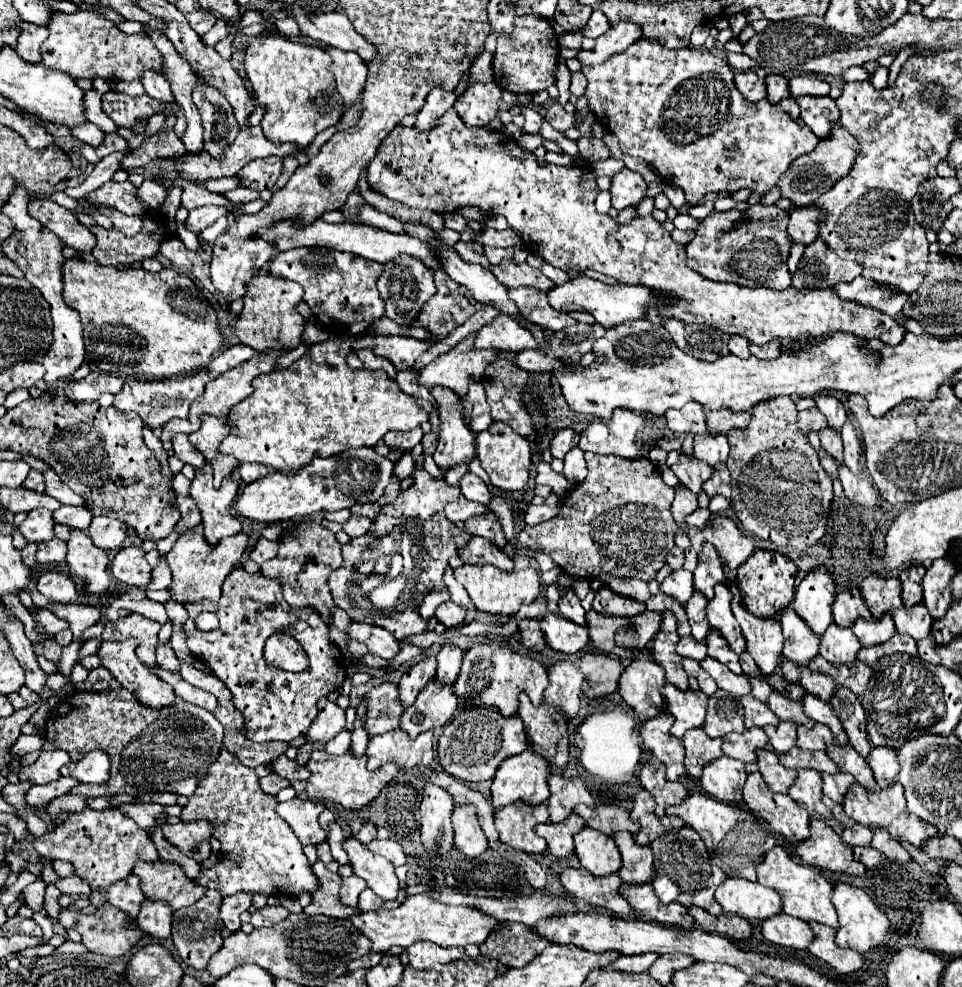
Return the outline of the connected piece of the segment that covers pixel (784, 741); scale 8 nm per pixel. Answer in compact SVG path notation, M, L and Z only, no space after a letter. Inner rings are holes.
M781 721L779 725L767 725L765 733L769 735L769 743L773 745L773 749L777 753L789 751L795 745L795 741L797 741L793 721Z

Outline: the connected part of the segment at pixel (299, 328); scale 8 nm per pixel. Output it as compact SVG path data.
M271 273L253 275L253 279L245 285L243 303L243 311L237 315L235 321L235 333L243 345L265 351L269 347L295 349L301 343L305 319L299 311L295 311L297 305L303 303L303 289L299 283L277 279Z

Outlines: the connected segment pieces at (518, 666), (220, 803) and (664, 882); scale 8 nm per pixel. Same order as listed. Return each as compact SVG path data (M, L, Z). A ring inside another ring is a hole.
M477 643L465 651L463 667L459 679L453 683L453 691L465 699L479 701L481 705L495 705L501 715L515 715L517 713L517 695L525 691L531 697L533 705L541 705L543 691L547 687L547 669L529 655L513 651L509 645L499 643Z
M223 749L217 763L209 767L205 781L197 785L197 791L181 811L181 821L205 819L213 823L215 837L221 841L221 861L211 869L203 869L201 877L195 881L207 889L221 891L223 897L237 891L247 891L251 895L299 895L307 891L313 895L319 887L319 879L309 867L293 829L287 821L277 817L277 803L275 795L261 791L255 771Z
M683 825L679 831L671 831L663 837L657 837L651 843L651 847L655 853L653 887L655 887L655 895L663 903L679 901L685 907L691 907L691 905L703 907L711 915L723 913L723 909L721 909L721 905L717 905L713 893L715 893L717 885L721 885L721 881L727 879L727 875L717 865L711 865L707 847L697 831L693 831L689 825Z

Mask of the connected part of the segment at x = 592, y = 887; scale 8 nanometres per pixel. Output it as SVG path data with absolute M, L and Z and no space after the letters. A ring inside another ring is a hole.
M567 867L561 875L559 881L563 885L563 889L577 897L583 899L589 905L595 907L607 907L613 913L617 913L619 917L625 917L631 907L629 903L621 897L621 877L619 875L605 875L605 877L595 877L591 875L587 869L573 869Z

